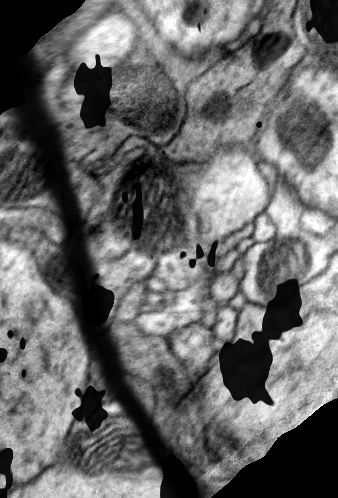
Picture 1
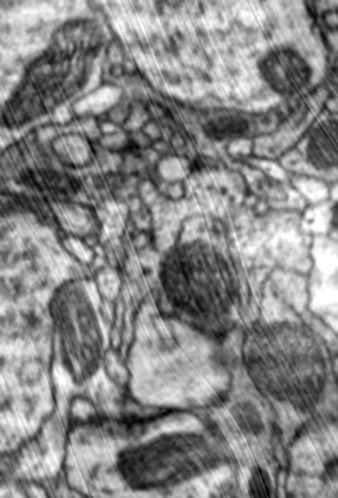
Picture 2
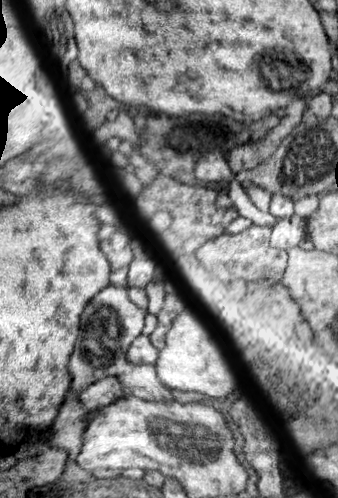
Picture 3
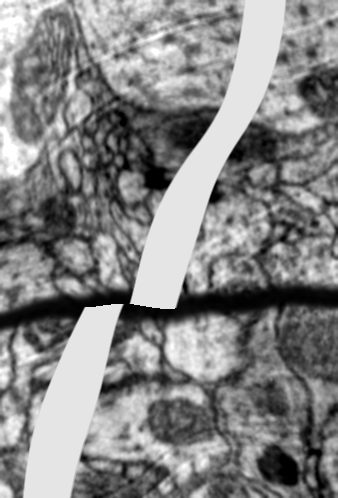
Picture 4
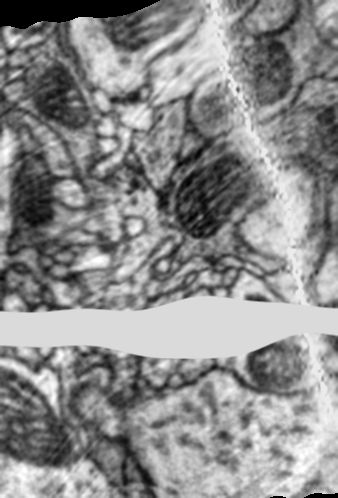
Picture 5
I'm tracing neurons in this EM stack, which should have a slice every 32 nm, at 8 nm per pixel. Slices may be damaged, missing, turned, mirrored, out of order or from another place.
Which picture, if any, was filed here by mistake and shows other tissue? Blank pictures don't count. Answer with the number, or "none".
none

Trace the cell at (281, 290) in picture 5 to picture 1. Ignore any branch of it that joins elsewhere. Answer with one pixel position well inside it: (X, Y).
(265, 228)

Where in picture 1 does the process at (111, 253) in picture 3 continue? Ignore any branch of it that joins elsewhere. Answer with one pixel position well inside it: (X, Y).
(227, 317)

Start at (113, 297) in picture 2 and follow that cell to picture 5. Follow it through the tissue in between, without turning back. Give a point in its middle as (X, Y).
(208, 278)

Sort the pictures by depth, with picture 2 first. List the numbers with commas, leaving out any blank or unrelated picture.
2, 4, 1, 3, 5

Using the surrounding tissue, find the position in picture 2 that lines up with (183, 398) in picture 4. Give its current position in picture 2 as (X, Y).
(167, 433)

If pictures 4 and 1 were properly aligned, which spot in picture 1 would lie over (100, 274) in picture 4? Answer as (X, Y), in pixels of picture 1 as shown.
(196, 319)

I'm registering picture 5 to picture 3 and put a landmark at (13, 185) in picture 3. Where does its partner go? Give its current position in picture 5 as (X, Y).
(122, 454)

